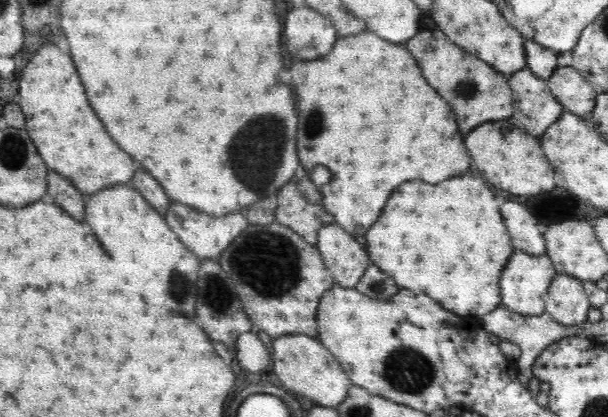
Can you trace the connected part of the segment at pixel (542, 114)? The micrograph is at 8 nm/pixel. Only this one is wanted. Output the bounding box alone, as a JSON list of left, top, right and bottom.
[507,68,565,137]

